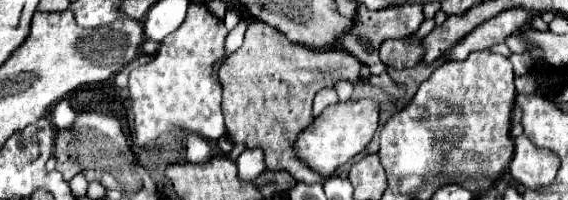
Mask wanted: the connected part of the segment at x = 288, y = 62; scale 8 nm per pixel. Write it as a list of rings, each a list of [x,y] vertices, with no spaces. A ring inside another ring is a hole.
[[[253,20],[245,32],[243,46],[219,68],[227,138],[245,148],[261,148],[267,170],[289,170],[297,182],[305,184],[323,182],[319,174],[293,158],[291,144],[313,122],[311,104],[315,94],[323,88],[333,88],[341,80],[357,84],[361,68],[363,64],[343,50],[311,50],[289,42],[265,22]]]

